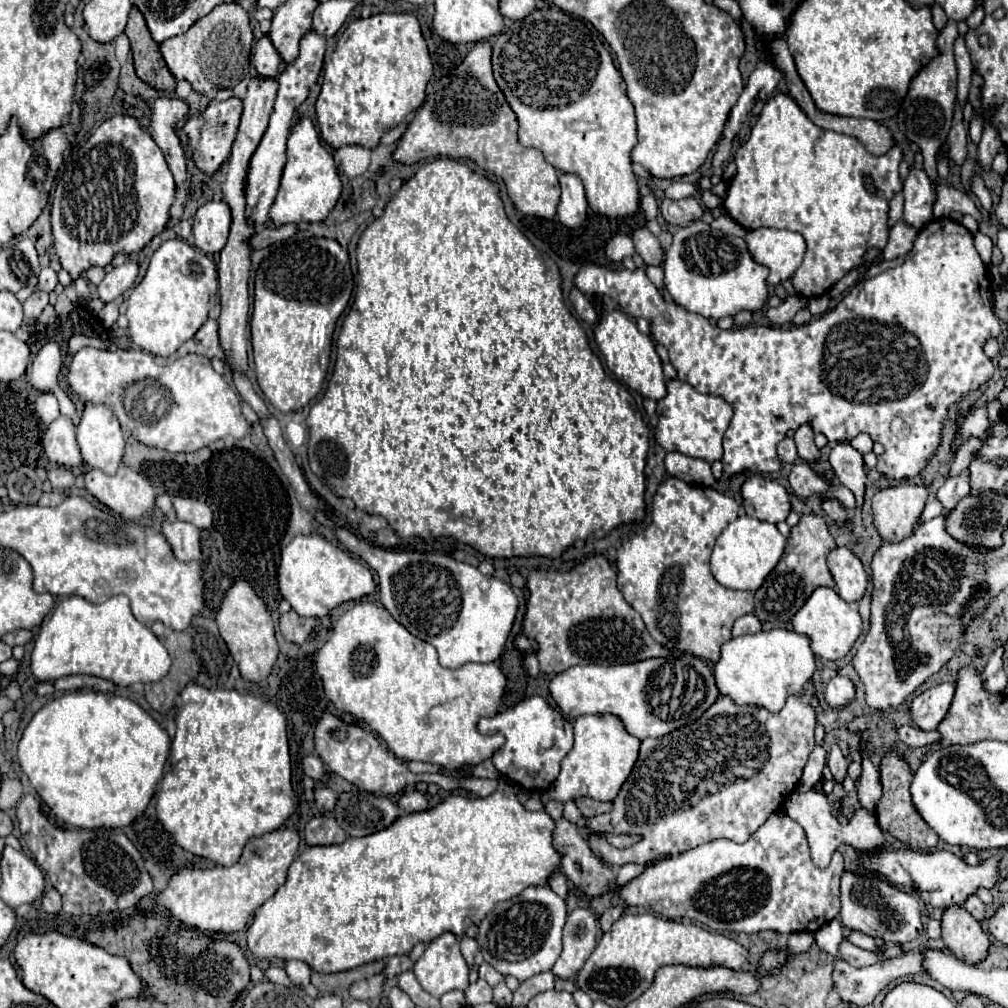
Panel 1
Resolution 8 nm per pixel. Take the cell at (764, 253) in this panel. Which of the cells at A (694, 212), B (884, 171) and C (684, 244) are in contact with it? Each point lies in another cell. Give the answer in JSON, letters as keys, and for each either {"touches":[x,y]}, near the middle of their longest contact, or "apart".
{"A":"apart","B":{"touches":[787,230]},"C":{"touches":[756,260]}}

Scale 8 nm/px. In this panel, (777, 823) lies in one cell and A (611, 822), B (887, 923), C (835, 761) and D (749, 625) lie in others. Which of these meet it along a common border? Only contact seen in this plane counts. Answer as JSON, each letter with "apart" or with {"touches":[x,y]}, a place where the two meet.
{"A":{"touches":[729,838]},"B":{"touches":[839,893]},"C":"apart","D":"apart"}

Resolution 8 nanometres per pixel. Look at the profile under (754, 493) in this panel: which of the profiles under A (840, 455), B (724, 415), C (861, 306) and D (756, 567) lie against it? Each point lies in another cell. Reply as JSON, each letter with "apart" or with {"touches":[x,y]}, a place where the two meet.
{"A":"apart","B":"apart","C":{"touches":[762,473]},"D":{"touches":[758,518]}}

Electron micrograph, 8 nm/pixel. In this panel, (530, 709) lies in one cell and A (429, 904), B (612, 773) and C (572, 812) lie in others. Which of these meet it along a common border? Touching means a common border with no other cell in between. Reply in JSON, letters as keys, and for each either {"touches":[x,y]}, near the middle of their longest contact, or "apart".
{"A":{"touches":[511,780]},"B":{"touches":[564,756]},"C":"apart"}

